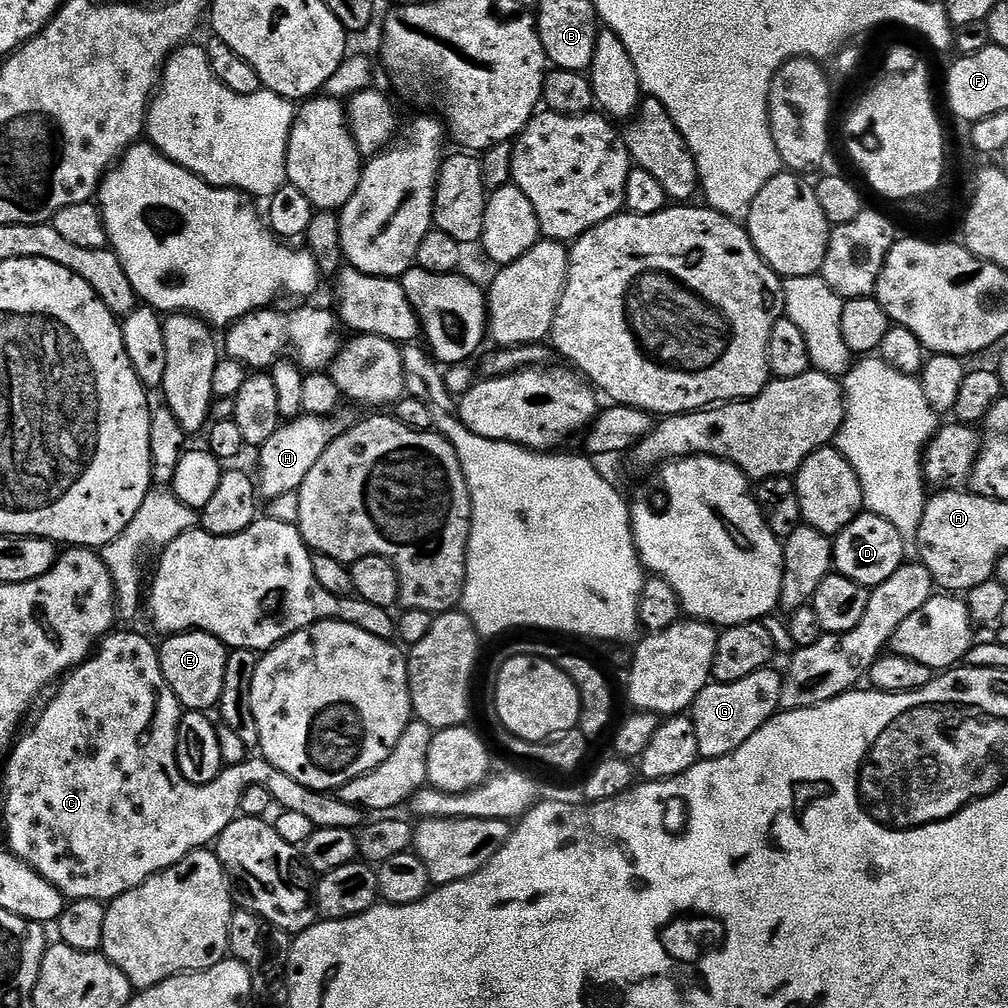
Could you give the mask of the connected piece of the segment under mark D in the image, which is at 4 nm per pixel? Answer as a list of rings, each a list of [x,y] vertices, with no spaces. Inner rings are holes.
[[[864,512],[856,516],[850,526],[846,526],[834,538],[832,546],[832,562],[835,571],[841,576],[858,582],[869,590],[877,588],[894,570],[898,570],[906,562],[904,539],[886,518],[878,518],[872,512]]]

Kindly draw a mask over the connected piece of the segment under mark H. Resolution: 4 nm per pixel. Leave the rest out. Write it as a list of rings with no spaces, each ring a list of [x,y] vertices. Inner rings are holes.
[[[302,414],[291,422],[281,423],[277,432],[266,443],[260,445],[258,449],[258,455],[260,455],[258,492],[263,499],[265,496],[268,500],[276,500],[279,496],[290,495],[289,497],[291,497],[293,494],[299,493],[306,474],[310,474],[310,469],[314,467],[314,462],[318,462],[318,458],[322,458],[322,454],[326,454],[326,446],[330,446],[330,442],[336,440],[338,427],[336,428],[334,421],[335,419],[325,418],[323,416]]]

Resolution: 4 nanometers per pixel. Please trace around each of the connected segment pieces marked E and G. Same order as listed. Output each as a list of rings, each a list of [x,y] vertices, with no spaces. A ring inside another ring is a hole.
[[[177,632],[169,635],[158,651],[162,662],[162,674],[174,690],[181,709],[190,712],[207,713],[219,705],[222,686],[226,682],[226,662],[229,649],[218,638],[208,632]]]
[[[769,666],[742,678],[738,682],[717,684],[710,682],[692,703],[690,715],[694,731],[698,733],[698,750],[706,760],[717,760],[736,752],[746,738],[756,733],[767,720],[777,715],[782,694],[782,676]]]

